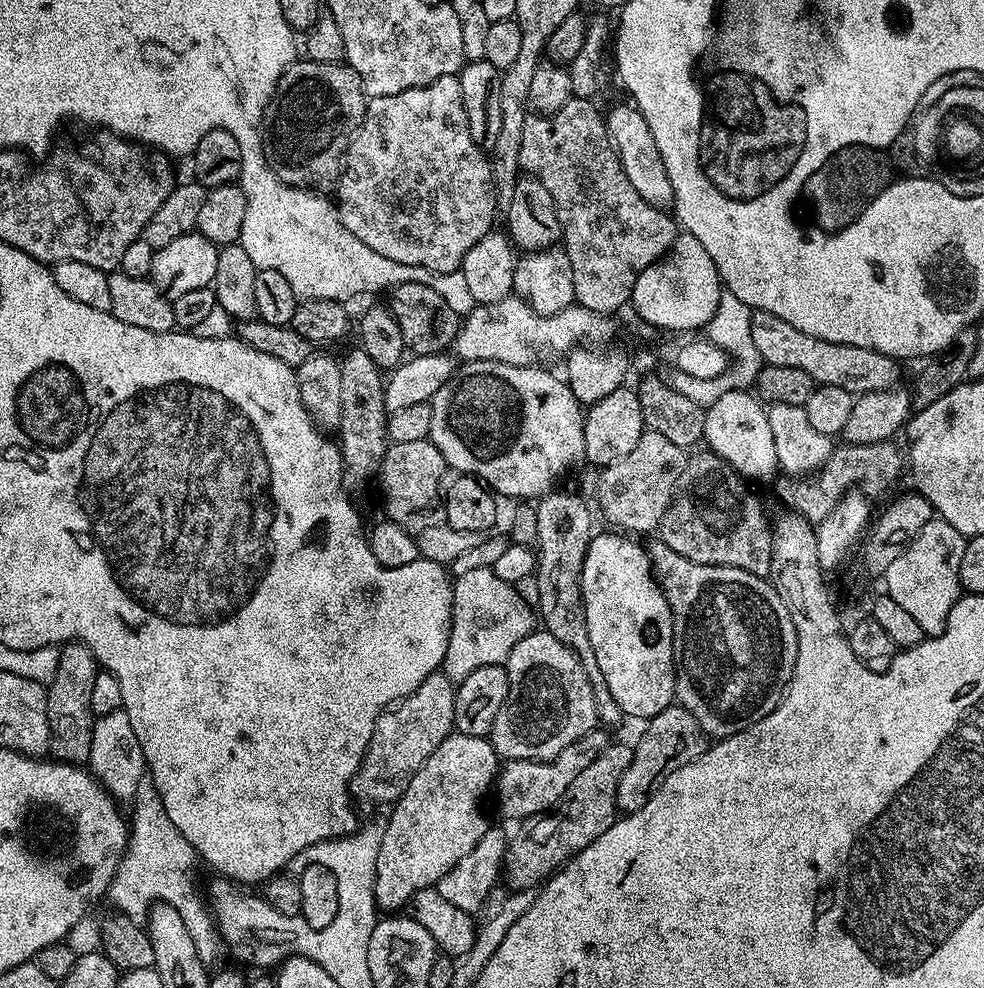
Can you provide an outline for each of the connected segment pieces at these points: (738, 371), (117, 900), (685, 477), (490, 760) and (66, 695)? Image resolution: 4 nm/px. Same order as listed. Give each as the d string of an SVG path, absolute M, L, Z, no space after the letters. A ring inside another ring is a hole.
M727 290L721 291L718 310L712 321L708 323L706 336L728 355L730 367L728 371L713 380L692 380L688 385L683 385L683 392L690 399L697 400L701 406L713 404L727 392L748 390L755 385L756 378L760 375L762 361L758 354L758 346L754 346L754 337L750 334L752 313L753 309L748 308L746 302L742 302L742 298L738 298L733 292Z
M145 774L135 781L136 793L132 796L132 816L130 812L130 835L128 837L128 851L124 853L120 864L116 867L116 874L112 879L110 900L117 909L117 913L123 914L133 922L140 922L147 917L153 904L159 902L168 904L178 912L182 922L186 926L188 936L194 942L198 958L206 966L225 955L226 945L216 928L216 922L212 914L209 901L202 891L202 884L196 881L196 864L198 857L194 846L182 838L182 834L170 822L170 814L166 814L166 806L162 806L162 794L158 794L158 786L154 786L151 776Z
M711 450L697 451L684 467L680 485L672 496L672 505L666 510L658 529L659 539L670 550L690 558L699 564L717 564L752 572L756 576L767 577L772 570L772 529L764 504L752 493L753 485L734 470L718 453Z
M453 731L422 762L418 774L410 778L410 786L391 805L389 816L386 816L382 846L376 857L376 881L374 894L377 909L400 908L409 903L418 890L433 887L478 846L478 838L486 834L490 821L484 817L484 799L489 799L490 789L495 785L498 769L501 767L501 757L497 756L491 739L488 736L471 736Z
M69 642L60 648L56 677L48 689L48 717L50 718L50 752L61 764L88 764L94 717L90 710L90 689L98 671L96 657L82 642Z

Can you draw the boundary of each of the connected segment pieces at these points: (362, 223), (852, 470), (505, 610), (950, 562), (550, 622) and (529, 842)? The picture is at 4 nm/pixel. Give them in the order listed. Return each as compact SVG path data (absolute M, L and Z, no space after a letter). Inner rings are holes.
M459 75L443 76L421 88L402 90L397 96L374 96L368 100L364 117L348 142L348 151L344 153L340 179L334 185L334 203L340 213L342 226L358 242L366 242L370 250L378 250L382 258L390 258L394 262L402 262L406 266L418 266L431 272L455 272L460 263L466 258L470 246L478 242L487 232L493 231L496 220L496 187L492 181L492 162L489 153L479 148L470 136L470 122L466 118L466 110L462 102L462 86Z
M883 440L873 444L841 443L841 448L832 452L828 465L821 472L813 476L804 476L801 480L788 480L781 490L780 496L789 504L793 513L799 514L809 522L819 522L826 519L830 510L834 510L837 502L843 498L846 492L851 492L857 486L862 486L865 497L880 496L888 492L896 484L900 471L905 471L906 460L895 448L895 443ZM864 484L864 485L860 485Z
M490 568L469 570L455 577L452 586L452 629L442 671L453 682L464 680L481 666L504 664L510 650L522 642L537 627L533 605L518 594L515 584L502 582Z
M933 518L908 543L906 550L882 573L886 595L907 610L922 626L925 637L940 636L948 629L948 615L962 595L958 570L966 538L950 522Z
M553 490L541 497L535 505L537 512L537 540L534 548L538 553L536 558L535 577L538 582L538 602L535 607L538 609L538 620L543 631L554 634L558 642L568 645L576 657L580 659L582 670L587 674L588 681L594 694L596 703L596 719L601 725L616 724L622 720L622 713L618 702L614 702L614 694L606 686L606 678L602 678L602 670L598 670L598 658L594 658L594 646L590 646L590 634L586 630L586 614L584 613L584 599L580 589L580 575L584 569L584 559L588 553L588 547L594 535L592 529L593 509L584 505L584 500L580 496L575 496L572 492L559 492Z
M609 743L608 748L602 750L602 754L598 754L598 758L594 758L594 762L590 762L590 766L586 766L586 770L582 770L582 774L578 774L578 778L574 778L574 782L570 782L566 794L555 808L539 816L528 816L525 820L519 821L517 828L520 829L514 834L511 833L508 851L504 854L502 876L505 881L508 879L507 887L509 889L532 890L543 885L549 876L557 870L563 869L573 856L577 856L583 848L590 846L590 842L594 842L594 838L598 838L598 834L606 834L606 830L610 830L612 823L618 819L616 806L618 782L626 770L626 766L630 766L632 749L631 743Z

